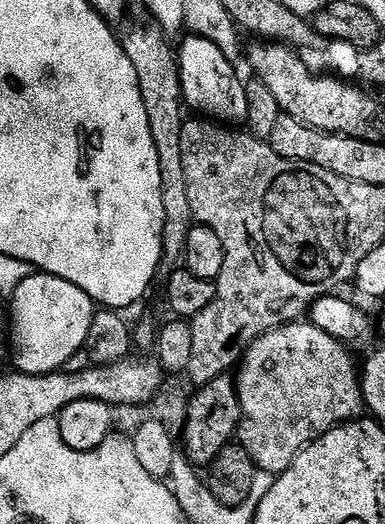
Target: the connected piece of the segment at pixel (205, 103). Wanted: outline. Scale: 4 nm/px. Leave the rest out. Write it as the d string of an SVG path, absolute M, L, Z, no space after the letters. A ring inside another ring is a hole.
M193 35L186 37L177 54L185 104L215 122L230 125L245 122L248 113L245 82L236 73L235 64L223 56L222 51L209 39Z

